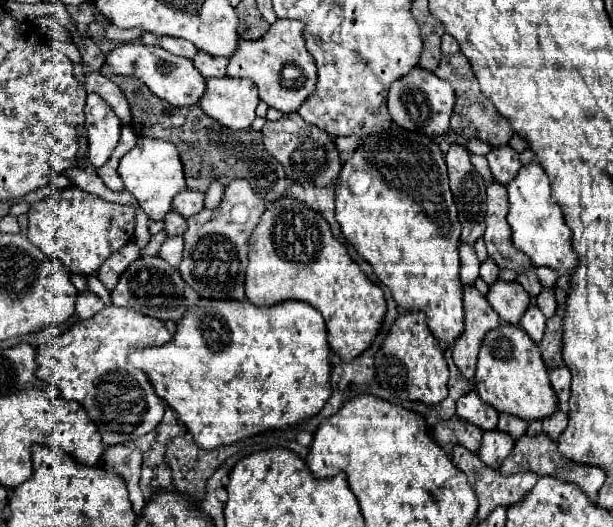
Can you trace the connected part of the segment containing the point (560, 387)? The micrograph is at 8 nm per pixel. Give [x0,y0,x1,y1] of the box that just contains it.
[550,366,570,412]

